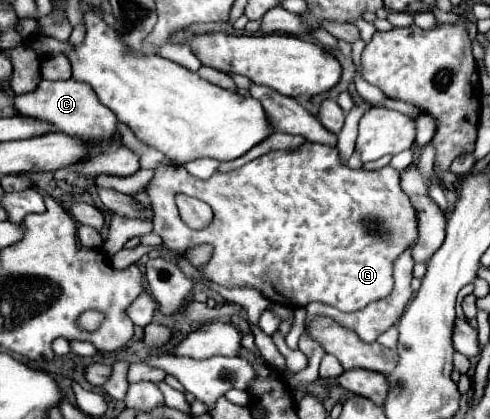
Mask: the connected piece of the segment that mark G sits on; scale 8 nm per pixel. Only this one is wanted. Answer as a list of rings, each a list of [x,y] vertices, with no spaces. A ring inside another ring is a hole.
[[[304,143],[300,149],[296,149],[294,153],[268,153],[266,157],[260,157],[236,171],[230,173],[214,173],[210,179],[202,181],[192,177],[184,167],[176,167],[176,165],[164,165],[156,169],[154,179],[150,181],[148,187],[150,193],[150,201],[152,201],[152,209],[156,211],[154,215],[154,233],[160,235],[164,239],[164,245],[170,247],[176,255],[184,253],[188,247],[198,245],[198,243],[210,243],[214,247],[214,255],[210,259],[210,263],[202,269],[202,273],[208,279],[220,279],[220,285],[224,287],[254,287],[258,291],[262,291],[272,303],[280,303],[286,305],[290,309],[296,307],[304,307],[312,301],[322,301],[328,303],[340,311],[356,311],[366,307],[370,301],[376,301],[378,297],[386,297],[386,293],[390,293],[392,289],[392,265],[398,259],[398,255],[412,247],[418,239],[418,217],[416,217],[416,209],[410,203],[410,199],[406,197],[406,193],[402,193],[400,189],[400,173],[394,167],[384,167],[380,171],[362,171],[362,169],[350,169],[340,161],[338,149],[330,147],[330,145],[322,145],[322,143]],[[184,193],[190,197],[200,197],[202,201],[206,201],[212,209],[214,209],[214,221],[206,227],[206,229],[190,229],[180,217],[178,217],[178,207],[176,207],[176,195]]]

